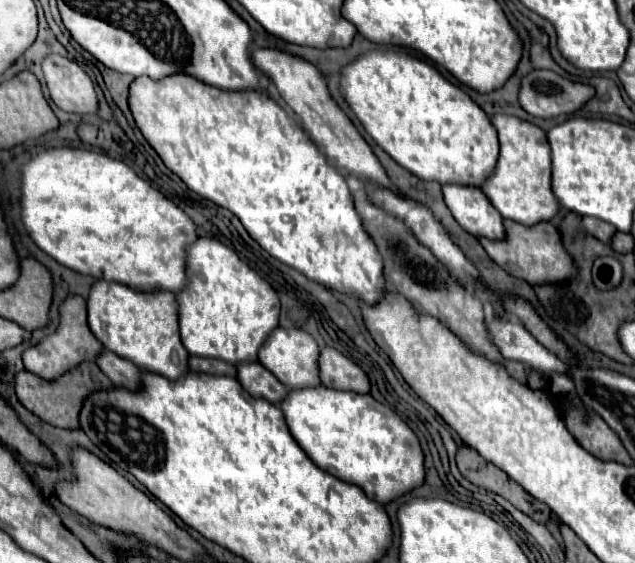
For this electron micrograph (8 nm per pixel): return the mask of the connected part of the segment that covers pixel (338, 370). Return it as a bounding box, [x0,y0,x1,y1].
[319,347,369,393]

